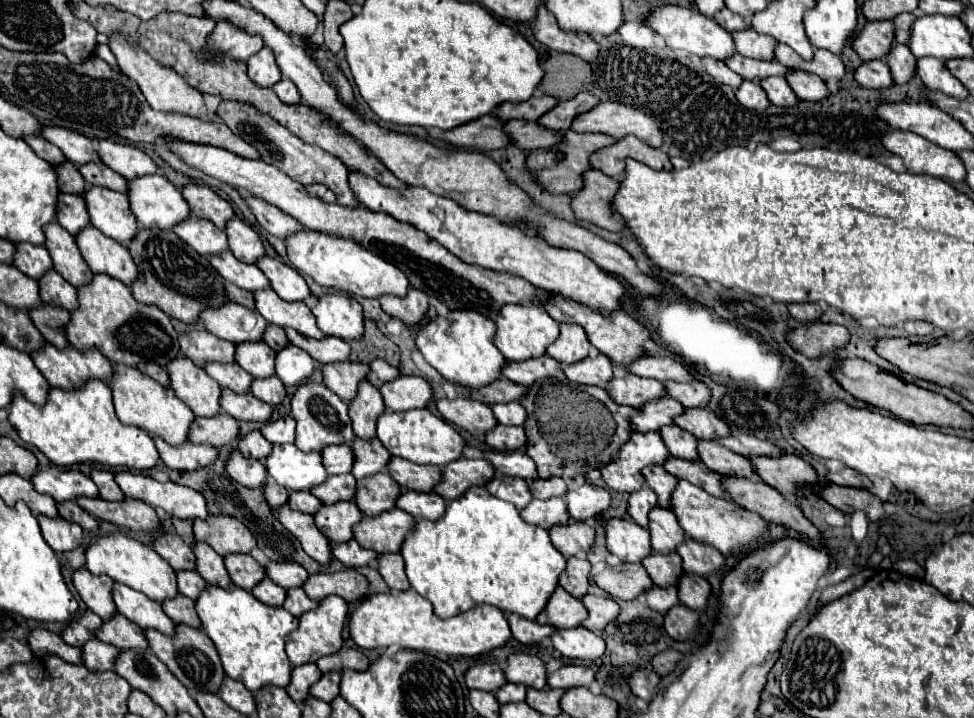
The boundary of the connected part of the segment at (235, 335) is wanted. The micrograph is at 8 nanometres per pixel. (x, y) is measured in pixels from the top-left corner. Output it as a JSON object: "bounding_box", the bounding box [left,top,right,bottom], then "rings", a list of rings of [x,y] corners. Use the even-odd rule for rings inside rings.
{"bounding_box":[200,301,266,343],"rings":[[[224,301],[220,307],[210,307],[200,311],[200,321],[212,335],[242,343],[242,341],[258,341],[266,329],[266,319],[252,309],[246,309],[234,301]]]}

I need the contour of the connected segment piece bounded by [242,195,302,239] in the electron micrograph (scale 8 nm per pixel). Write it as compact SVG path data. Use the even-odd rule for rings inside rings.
M246 195L242 197L248 205L248 209L254 213L256 221L270 233L270 235L276 235L280 239L288 237L290 233L296 233L302 225L290 217L288 213L284 213L282 209L278 209L276 205L270 205L266 203L264 199L260 197L254 197L254 195Z

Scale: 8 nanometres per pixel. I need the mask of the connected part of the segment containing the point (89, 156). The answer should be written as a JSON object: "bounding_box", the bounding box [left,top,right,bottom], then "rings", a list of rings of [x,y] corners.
{"bounding_box":[40,125,100,165],"rings":[[[42,125],[40,135],[46,141],[50,141],[52,145],[56,145],[64,153],[64,157],[70,159],[76,165],[84,165],[84,163],[90,163],[90,161],[100,161],[100,157],[94,151],[92,141],[88,137],[76,133],[76,131],[70,131],[70,129],[64,129],[64,127]]]}

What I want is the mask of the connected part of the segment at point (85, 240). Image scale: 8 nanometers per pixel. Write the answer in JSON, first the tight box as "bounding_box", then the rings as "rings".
{"bounding_box":[74,225,138,285],"rings":[[[86,225],[74,239],[92,273],[106,273],[126,285],[138,277],[138,269],[128,249],[118,241],[102,235],[92,225]]]}

